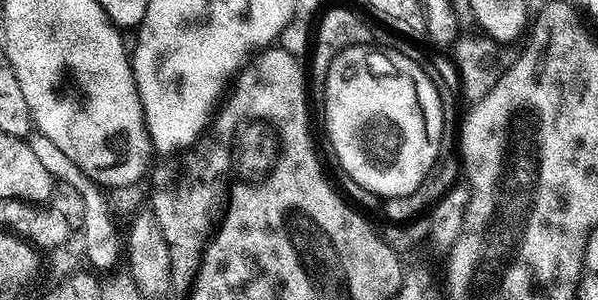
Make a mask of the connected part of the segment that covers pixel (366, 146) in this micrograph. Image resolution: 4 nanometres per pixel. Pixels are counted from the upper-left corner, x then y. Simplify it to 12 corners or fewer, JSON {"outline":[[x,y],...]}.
{"outline":[[345,49],[325,129],[352,184],[405,197],[439,155],[433,80],[404,52]]}

